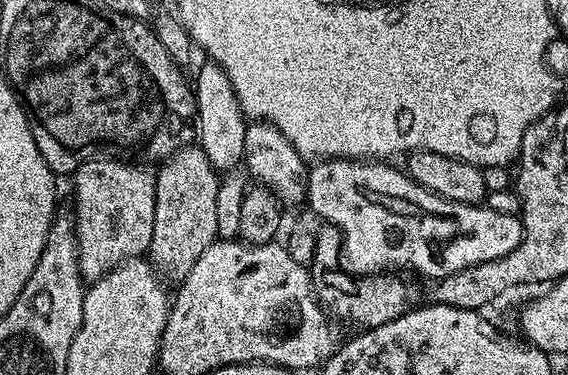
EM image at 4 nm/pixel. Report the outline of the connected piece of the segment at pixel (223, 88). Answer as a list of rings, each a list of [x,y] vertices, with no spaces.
[[[209,61],[203,63],[203,67],[198,71],[198,83],[196,79],[192,87],[196,116],[196,143],[202,148],[214,170],[224,173],[243,162],[244,133],[248,120],[236,97],[236,89],[232,89],[232,81],[228,81],[228,73],[224,73],[224,69],[218,63]]]

